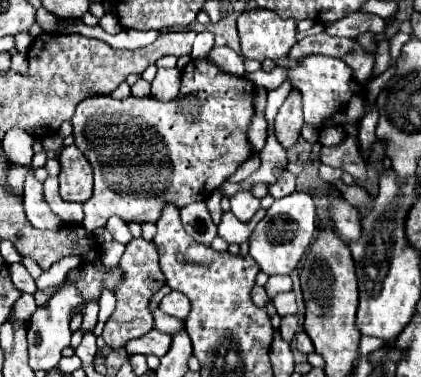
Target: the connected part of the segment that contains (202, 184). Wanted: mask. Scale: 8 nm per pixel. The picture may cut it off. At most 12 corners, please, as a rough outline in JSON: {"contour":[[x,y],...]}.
{"contour":[[191,59],[173,101],[85,97],[83,227],[155,223],[253,155],[251,81]]}

